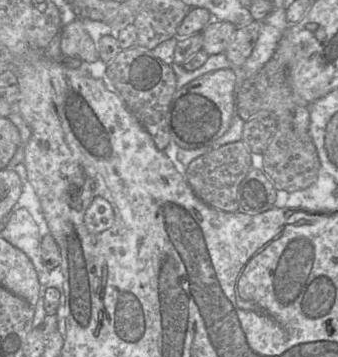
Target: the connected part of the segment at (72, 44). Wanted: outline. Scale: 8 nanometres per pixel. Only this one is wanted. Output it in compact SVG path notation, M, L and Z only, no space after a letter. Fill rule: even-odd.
M78 17L62 27L60 51L64 59L78 58L85 62L94 62L99 59L96 43L87 33L82 20Z

